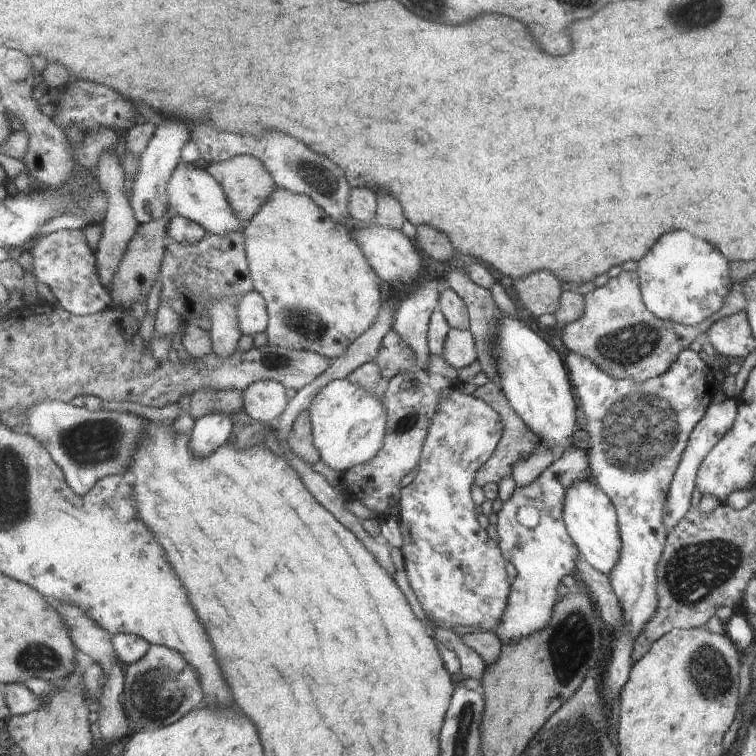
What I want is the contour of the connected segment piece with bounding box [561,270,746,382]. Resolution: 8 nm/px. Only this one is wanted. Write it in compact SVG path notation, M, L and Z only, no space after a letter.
M623 270L615 277L611 277L601 287L595 287L592 292L583 295L583 304L585 304L582 315L568 325L561 328L561 342L569 352L575 352L577 356L583 356L587 360L591 360L597 368L600 368L607 376L611 376L613 380L631 379L635 382L649 380L650 378L659 376L669 368L669 364L675 360L677 354L681 350L689 349L689 344L698 338L697 335L706 330L717 320L733 316L737 312L745 311L745 298L743 296L743 288L741 282L735 282L729 288L729 294L725 298L725 302L721 304L721 308L705 318L699 324L693 326L685 326L671 321L664 321L653 316L641 300L640 290L638 286L637 276L635 272L623 272Z

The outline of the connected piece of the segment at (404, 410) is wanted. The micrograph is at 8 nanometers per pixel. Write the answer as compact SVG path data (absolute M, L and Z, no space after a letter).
M425 369L394 376L385 385L381 394L388 412L388 432L384 447L373 460L359 464L345 473L345 497L347 501L359 500L377 516L394 517L398 521L401 512L401 479L411 474L420 463L433 416L440 408L441 391L431 386L431 375Z

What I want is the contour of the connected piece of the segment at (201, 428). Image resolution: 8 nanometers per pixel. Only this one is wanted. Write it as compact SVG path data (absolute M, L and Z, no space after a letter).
M218 412L197 419L191 431L193 456L205 458L215 454L221 446L227 444L233 432L233 420L227 413Z

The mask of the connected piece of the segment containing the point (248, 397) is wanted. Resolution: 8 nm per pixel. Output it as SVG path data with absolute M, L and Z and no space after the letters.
M263 380L243 390L245 410L255 420L273 424L289 404L287 388L276 380Z

